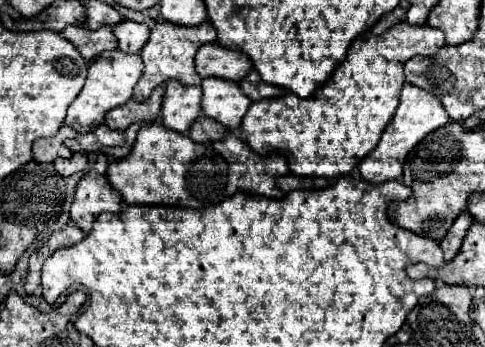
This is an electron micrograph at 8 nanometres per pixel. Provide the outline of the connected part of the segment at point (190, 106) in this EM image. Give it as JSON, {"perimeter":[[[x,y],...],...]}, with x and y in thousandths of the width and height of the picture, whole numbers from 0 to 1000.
{"perimeter":[[[348,236],[340,248],[332,323],[340,369],[386,386],[398,346],[414,329],[414,254],[377,248],[373,236]]]}

